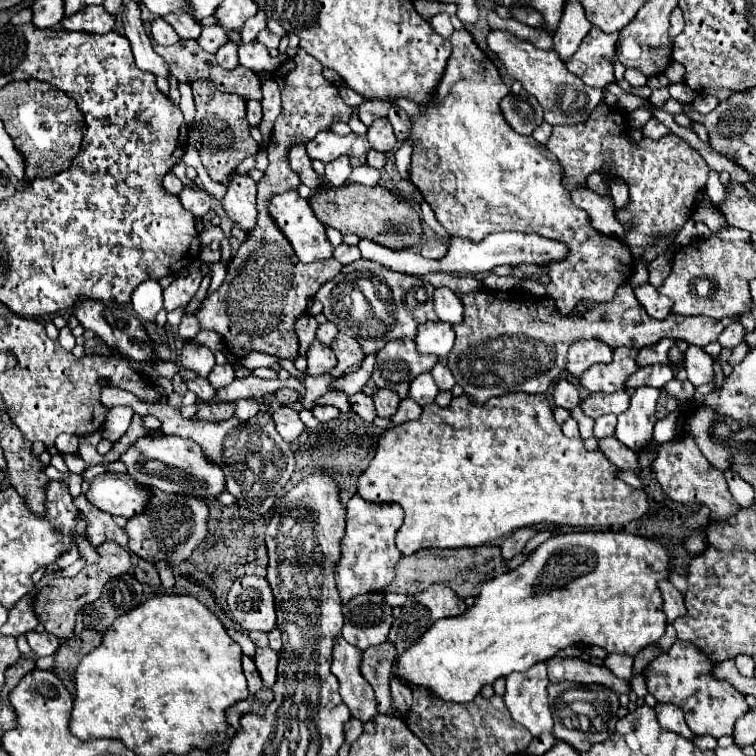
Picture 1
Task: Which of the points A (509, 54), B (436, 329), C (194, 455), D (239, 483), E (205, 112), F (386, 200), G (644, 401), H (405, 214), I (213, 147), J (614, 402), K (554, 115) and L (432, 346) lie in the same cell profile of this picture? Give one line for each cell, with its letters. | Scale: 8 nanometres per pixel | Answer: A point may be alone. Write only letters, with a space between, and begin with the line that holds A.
A K
B L
C
D
E I
F H
G
J

